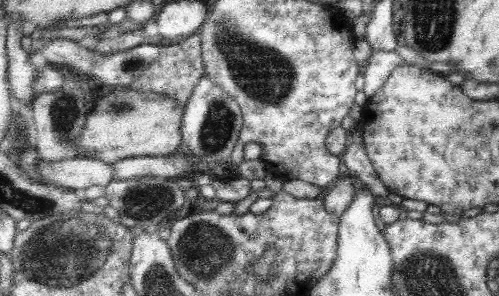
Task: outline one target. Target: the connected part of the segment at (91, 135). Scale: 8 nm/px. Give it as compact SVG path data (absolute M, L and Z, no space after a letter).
M118 88L97 100L89 113L84 133L76 143L80 147L79 157L95 158L109 165L117 161L135 157L167 157L176 152L182 143L181 121L183 106L172 97L155 92L142 92L128 88Z

